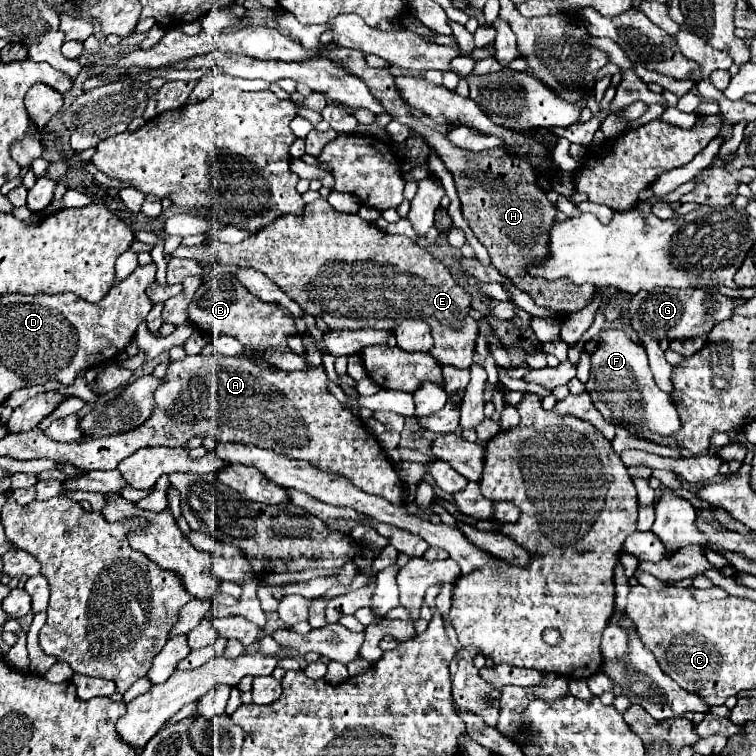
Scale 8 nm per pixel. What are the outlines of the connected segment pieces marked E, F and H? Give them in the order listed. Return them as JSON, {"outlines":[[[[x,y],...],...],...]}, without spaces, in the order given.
{"outlines":[[[[317,199],[305,207],[305,215],[283,215],[283,219],[271,223],[263,231],[249,235],[237,245],[215,243],[213,247],[195,245],[179,247],[179,255],[197,261],[215,261],[221,265],[243,265],[253,267],[267,275],[285,295],[289,295],[303,311],[313,317],[321,317],[329,329],[397,329],[405,319],[387,319],[397,317],[397,313],[419,313],[431,327],[433,351],[431,355],[439,365],[455,365],[459,369],[473,363],[475,339],[477,339],[477,321],[469,315],[471,295],[455,283],[449,269],[443,267],[429,251],[419,247],[415,241],[403,235],[389,235],[379,231],[373,223],[361,219],[357,213],[339,213],[325,199]]],[[[599,339],[599,349],[591,355],[587,393],[607,423],[621,425],[637,437],[643,437],[645,431],[669,437],[681,429],[677,407],[667,393],[659,391],[647,363],[645,349],[631,339]]],[[[335,47],[331,53],[327,53],[329,59],[339,59],[339,63],[347,63],[355,75],[359,75],[369,91],[379,99],[385,113],[389,113],[395,121],[407,125],[415,135],[419,135],[443,161],[443,165],[451,171],[455,179],[455,187],[461,199],[463,215],[475,233],[475,237],[485,245],[485,249],[491,255],[493,265],[499,269],[501,275],[509,277],[519,289],[527,291],[537,305],[551,307],[559,313],[573,313],[587,305],[591,299],[595,287],[575,287],[567,283],[567,279],[561,281],[545,281],[545,279],[533,279],[523,271],[523,259],[539,259],[543,255],[543,247],[547,247],[547,227],[555,223],[557,209],[547,201],[545,193],[537,187],[537,179],[533,181],[531,167],[523,167],[519,159],[511,159],[511,155],[503,155],[499,149],[487,149],[487,151],[463,151],[451,143],[447,143],[447,137],[413,115],[413,109],[407,107],[403,97],[399,95],[393,77],[387,69],[371,69],[365,63],[365,53],[347,49],[347,47]]]]}

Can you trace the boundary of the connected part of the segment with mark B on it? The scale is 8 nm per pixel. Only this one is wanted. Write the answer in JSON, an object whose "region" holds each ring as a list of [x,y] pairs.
{"region":[[[217,271],[209,281],[199,285],[187,311],[189,311],[189,321],[197,329],[213,335],[231,335],[241,345],[257,353],[263,353],[269,347],[287,345],[287,339],[297,333],[295,321],[287,311],[283,311],[275,303],[261,301],[249,289],[245,289],[243,283],[239,283],[237,279],[225,277],[223,271]]]}

